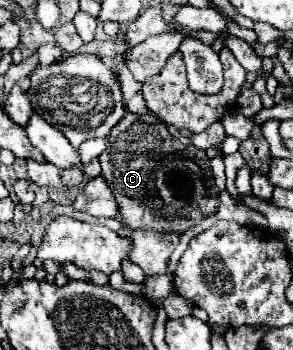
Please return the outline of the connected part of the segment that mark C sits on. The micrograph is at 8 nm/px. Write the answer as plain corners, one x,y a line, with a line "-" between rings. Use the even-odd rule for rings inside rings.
128,113
118,121
98,159
102,177
118,201
120,221
130,229
184,233
218,211
220,189
214,185
205,151
193,145
184,150
184,145
168,131
168,125
148,113
-
184,157
197,162
206,173
194,161

